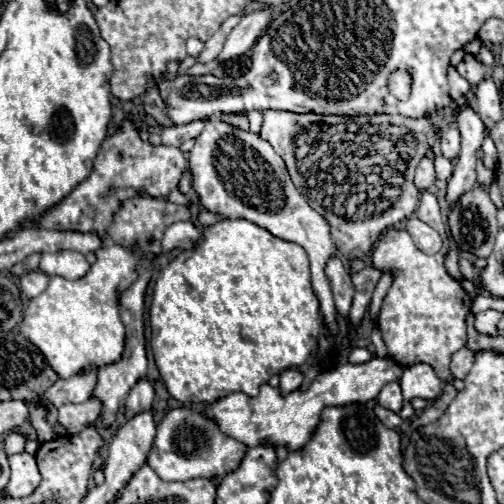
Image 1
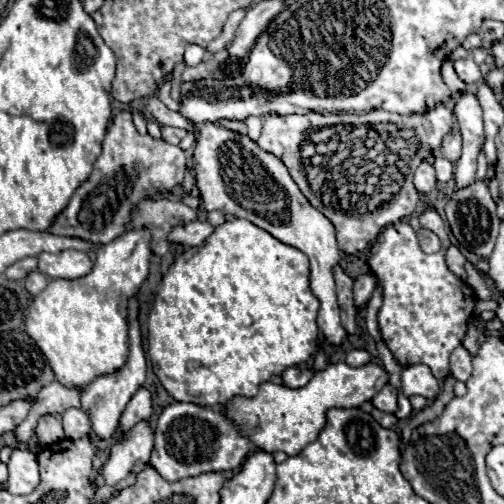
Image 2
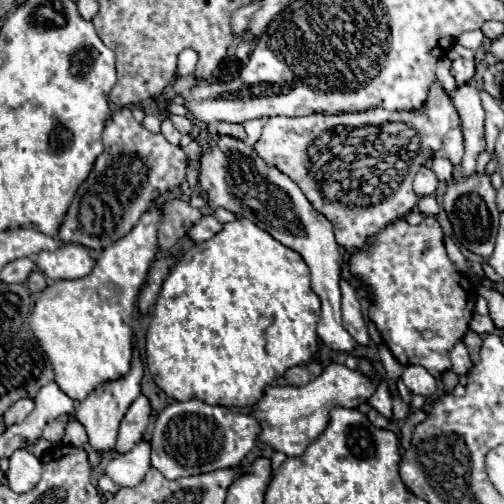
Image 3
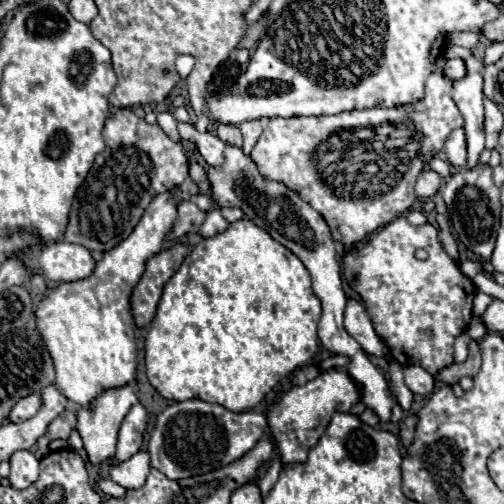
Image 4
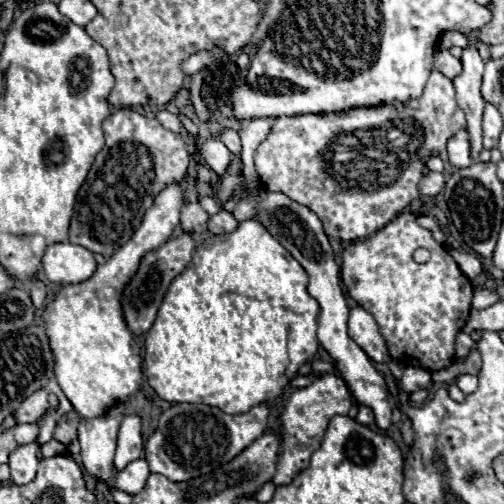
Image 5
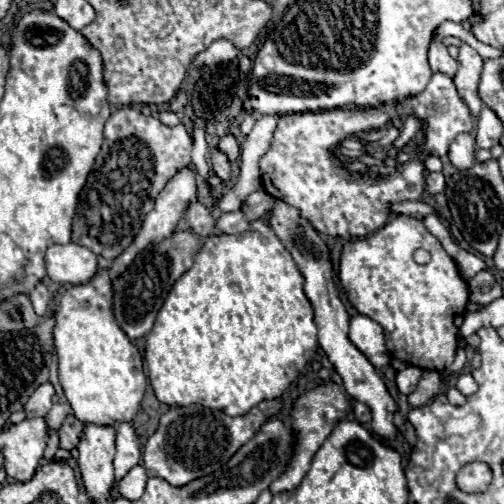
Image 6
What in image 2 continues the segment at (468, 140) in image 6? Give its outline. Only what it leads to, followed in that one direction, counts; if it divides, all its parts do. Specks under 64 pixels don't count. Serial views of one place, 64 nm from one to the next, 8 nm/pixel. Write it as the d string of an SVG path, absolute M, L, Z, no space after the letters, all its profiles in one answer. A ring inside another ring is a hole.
M452 128L452 130L444 136L442 156L444 156L446 160L450 160L450 162L458 162L460 152L462 152L462 136L460 136L460 130L458 130L458 128Z

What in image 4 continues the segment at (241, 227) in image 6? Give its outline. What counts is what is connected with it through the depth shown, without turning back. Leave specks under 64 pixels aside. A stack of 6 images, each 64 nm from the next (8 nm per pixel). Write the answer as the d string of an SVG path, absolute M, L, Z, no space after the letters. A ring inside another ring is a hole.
M214 208L212 212L208 212L204 224L200 226L200 234L206 236L206 238L210 238L210 236L216 236L216 234L224 232L228 226L230 226L230 224L228 224L228 220L222 216L220 208Z

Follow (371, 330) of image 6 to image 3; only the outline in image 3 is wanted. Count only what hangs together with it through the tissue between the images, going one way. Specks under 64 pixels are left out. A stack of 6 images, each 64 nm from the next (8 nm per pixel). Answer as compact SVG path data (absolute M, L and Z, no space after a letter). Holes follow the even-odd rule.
M340 280L340 288L342 288L342 324L348 330L348 334L352 334L352 338L360 344L360 346L372 346L372 338L368 334L368 322L362 316L362 308L360 308L360 300L354 292L354 288L350 286L348 280Z

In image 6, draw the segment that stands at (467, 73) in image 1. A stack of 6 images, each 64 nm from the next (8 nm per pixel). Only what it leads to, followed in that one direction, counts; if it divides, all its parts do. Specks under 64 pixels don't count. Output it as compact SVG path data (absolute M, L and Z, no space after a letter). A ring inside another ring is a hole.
M432 40L430 48L428 48L428 62L432 72L442 72L446 76L454 76L456 74L456 60L448 54L446 46L440 40Z

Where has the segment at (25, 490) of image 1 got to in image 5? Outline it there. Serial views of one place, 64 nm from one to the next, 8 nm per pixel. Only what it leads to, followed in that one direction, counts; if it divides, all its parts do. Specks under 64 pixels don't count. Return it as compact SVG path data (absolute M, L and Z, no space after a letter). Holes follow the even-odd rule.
M38 440L30 444L22 444L10 452L8 466L10 466L10 478L14 484L22 486L34 480L36 468L38 468L38 452L40 452Z

